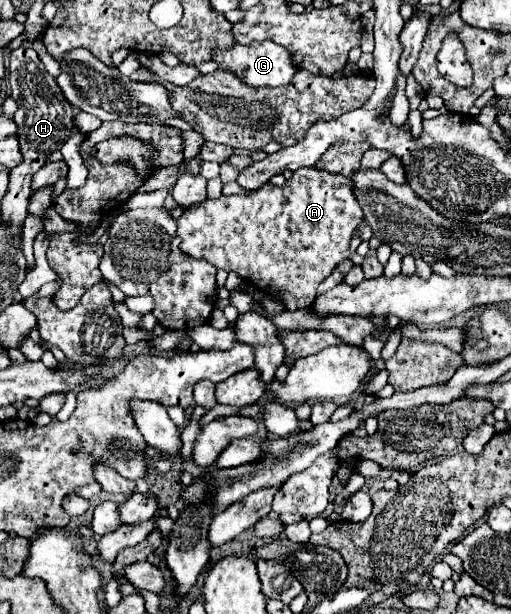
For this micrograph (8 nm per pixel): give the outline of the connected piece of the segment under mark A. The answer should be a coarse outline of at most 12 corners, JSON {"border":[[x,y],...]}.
{"border":[[313,166],[281,188],[205,200],[181,250],[291,312],[349,258],[349,178]]}

